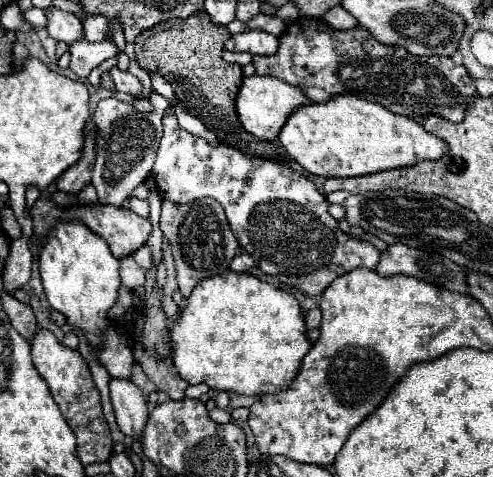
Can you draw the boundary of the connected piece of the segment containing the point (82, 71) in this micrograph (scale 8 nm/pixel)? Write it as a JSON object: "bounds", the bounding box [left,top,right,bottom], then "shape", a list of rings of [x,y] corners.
{"bounds":[68,37,118,77],"shape":[[[86,37],[74,41],[68,45],[68,51],[72,55],[70,61],[70,69],[78,75],[78,77],[88,77],[90,71],[94,67],[98,67],[104,59],[116,57],[118,47],[110,41],[102,41],[102,43],[92,43]]]}

